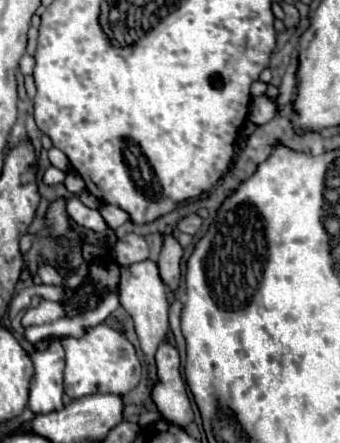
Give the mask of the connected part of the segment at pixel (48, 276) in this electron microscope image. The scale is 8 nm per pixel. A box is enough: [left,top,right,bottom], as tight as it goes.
[38,266,64,286]

